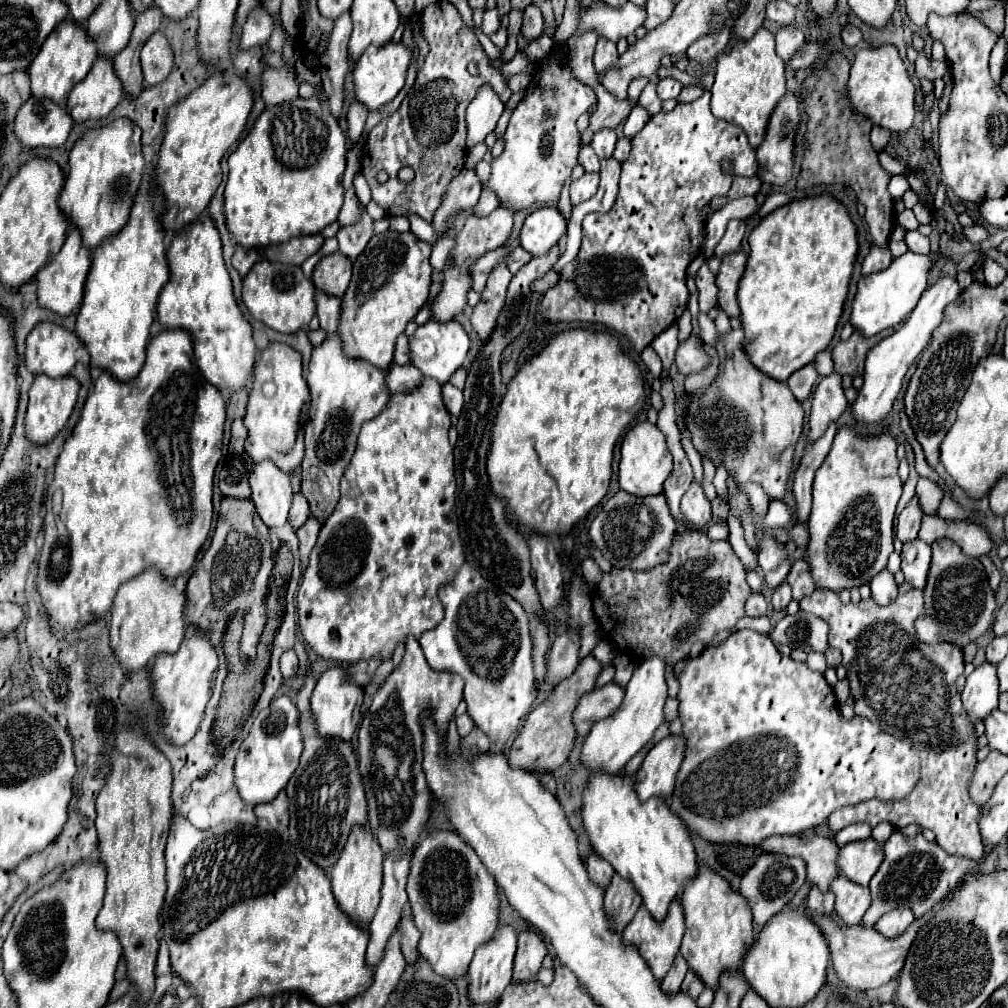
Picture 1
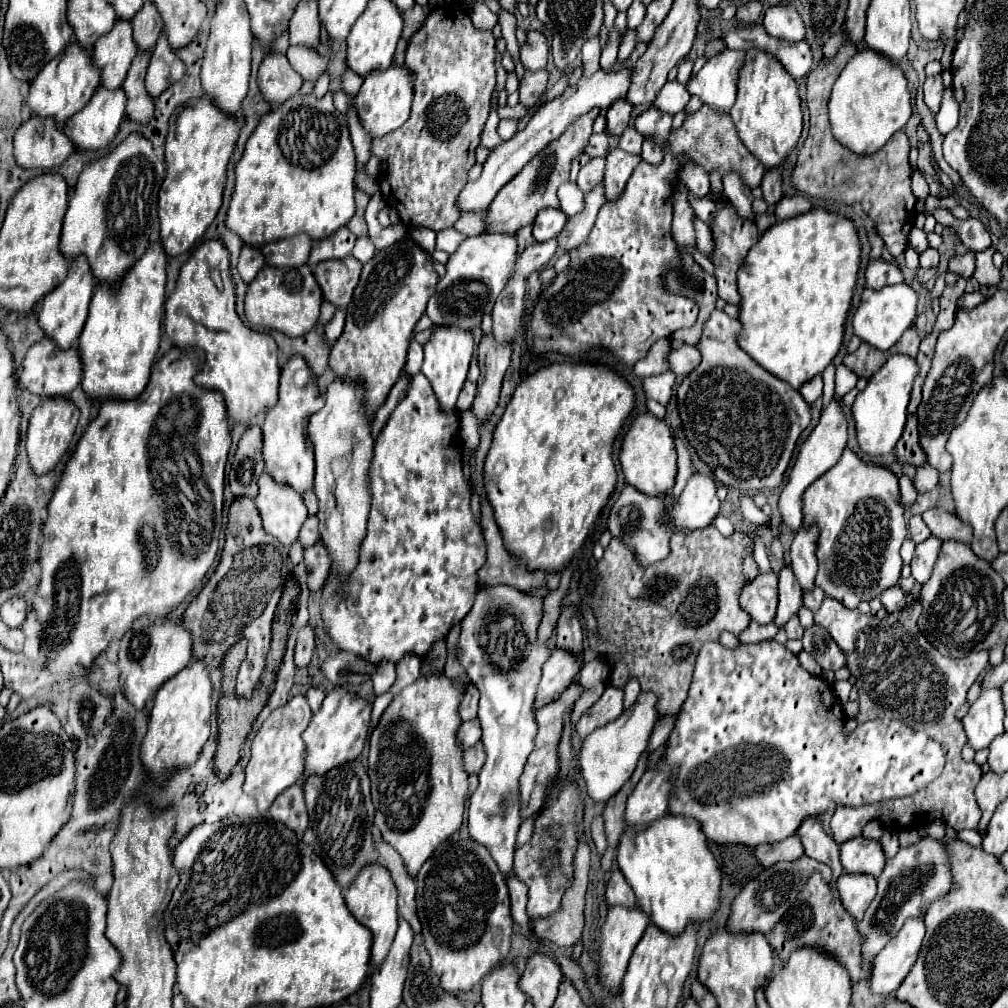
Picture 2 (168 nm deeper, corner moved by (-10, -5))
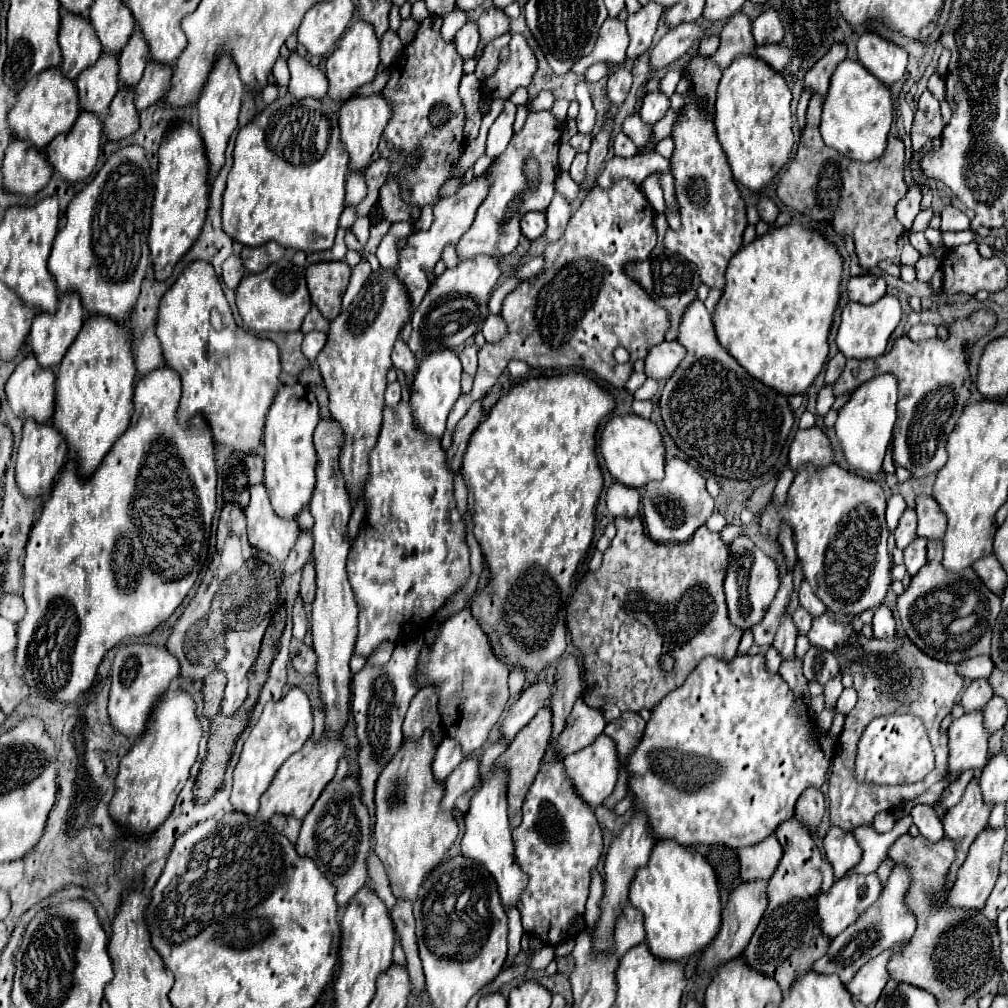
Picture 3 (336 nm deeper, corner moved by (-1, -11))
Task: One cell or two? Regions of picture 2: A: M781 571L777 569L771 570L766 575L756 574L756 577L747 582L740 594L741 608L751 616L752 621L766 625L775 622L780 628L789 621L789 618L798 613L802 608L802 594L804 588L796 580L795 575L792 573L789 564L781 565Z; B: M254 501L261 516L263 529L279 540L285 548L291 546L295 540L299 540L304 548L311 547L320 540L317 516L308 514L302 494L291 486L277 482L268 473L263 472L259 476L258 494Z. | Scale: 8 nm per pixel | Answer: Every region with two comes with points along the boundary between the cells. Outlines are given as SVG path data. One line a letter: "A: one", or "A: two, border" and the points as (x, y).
A: two, border (777, 571), (777, 608), (774, 621)
B: two, border (308, 514), (298, 530), (298, 539)

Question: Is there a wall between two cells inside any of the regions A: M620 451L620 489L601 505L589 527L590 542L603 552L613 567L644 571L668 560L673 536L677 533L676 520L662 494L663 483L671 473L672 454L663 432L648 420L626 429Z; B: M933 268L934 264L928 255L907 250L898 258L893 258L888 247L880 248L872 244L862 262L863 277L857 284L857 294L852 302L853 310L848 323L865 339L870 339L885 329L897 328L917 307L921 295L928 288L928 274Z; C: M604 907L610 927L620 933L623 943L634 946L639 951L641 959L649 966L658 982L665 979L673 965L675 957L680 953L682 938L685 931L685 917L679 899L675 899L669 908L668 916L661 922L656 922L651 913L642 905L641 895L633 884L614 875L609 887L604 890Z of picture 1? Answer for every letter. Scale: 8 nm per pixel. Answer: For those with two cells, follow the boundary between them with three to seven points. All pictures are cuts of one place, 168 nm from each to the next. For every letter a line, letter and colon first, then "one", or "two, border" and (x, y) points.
A: two, border (620, 489), (637, 496), (654, 493), (661, 494)
B: two, border (894, 259), (885, 269), (863, 277)
C: two, border (641, 904), (633, 919), (621, 933)

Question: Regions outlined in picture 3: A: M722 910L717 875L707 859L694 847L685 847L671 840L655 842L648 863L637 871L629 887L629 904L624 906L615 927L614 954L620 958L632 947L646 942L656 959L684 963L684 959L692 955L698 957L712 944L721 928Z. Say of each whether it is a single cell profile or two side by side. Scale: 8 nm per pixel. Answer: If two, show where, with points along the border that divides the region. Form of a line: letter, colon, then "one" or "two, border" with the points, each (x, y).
A: two, border (629, 904), (637, 908), (643, 916), (645, 941)

